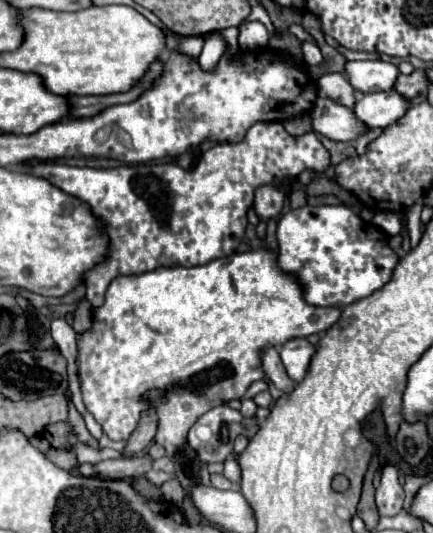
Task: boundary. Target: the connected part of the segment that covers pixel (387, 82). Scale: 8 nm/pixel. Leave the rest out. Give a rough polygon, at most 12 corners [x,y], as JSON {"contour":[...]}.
{"contour":[[350,61],[346,77],[360,93],[390,91],[398,67]]}

